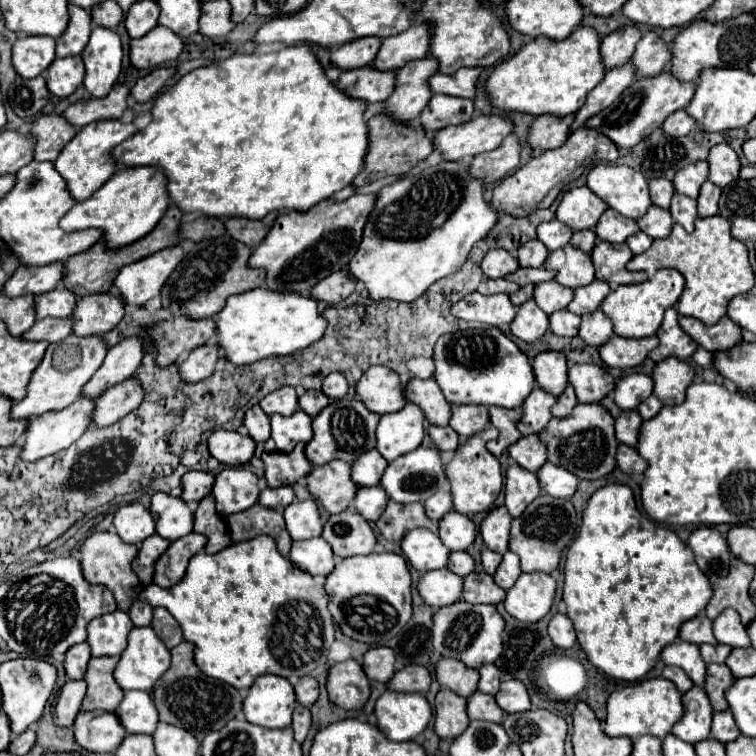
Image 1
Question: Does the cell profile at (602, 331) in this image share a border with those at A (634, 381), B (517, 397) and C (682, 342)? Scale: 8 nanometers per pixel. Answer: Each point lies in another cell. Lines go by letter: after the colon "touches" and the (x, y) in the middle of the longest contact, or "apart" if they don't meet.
A: apart
B: apart
C: apart

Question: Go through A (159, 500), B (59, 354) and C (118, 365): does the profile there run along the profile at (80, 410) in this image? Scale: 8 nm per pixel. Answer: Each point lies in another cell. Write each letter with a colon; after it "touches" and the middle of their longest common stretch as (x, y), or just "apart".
A: apart
B: touches (57, 411)
C: touches (89, 396)

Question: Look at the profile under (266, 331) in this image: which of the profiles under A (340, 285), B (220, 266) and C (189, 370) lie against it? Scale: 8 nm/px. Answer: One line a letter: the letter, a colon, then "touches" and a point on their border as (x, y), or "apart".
A: touches (314, 297)
B: touches (235, 295)
C: touches (218, 345)

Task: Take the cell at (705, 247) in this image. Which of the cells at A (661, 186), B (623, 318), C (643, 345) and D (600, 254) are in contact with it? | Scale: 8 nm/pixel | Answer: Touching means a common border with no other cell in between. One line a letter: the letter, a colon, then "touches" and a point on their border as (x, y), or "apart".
A: apart
B: touches (678, 272)
C: apart
D: touches (636, 270)

